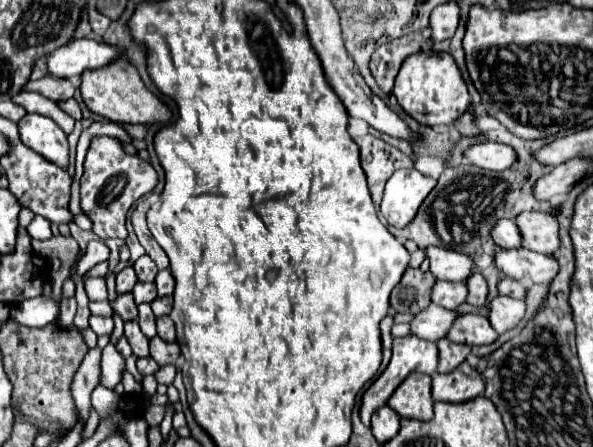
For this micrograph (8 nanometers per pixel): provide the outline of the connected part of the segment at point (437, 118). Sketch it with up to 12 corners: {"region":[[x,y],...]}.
{"region":[[446,52],[402,62],[394,96],[418,124],[452,126],[466,82]]}

